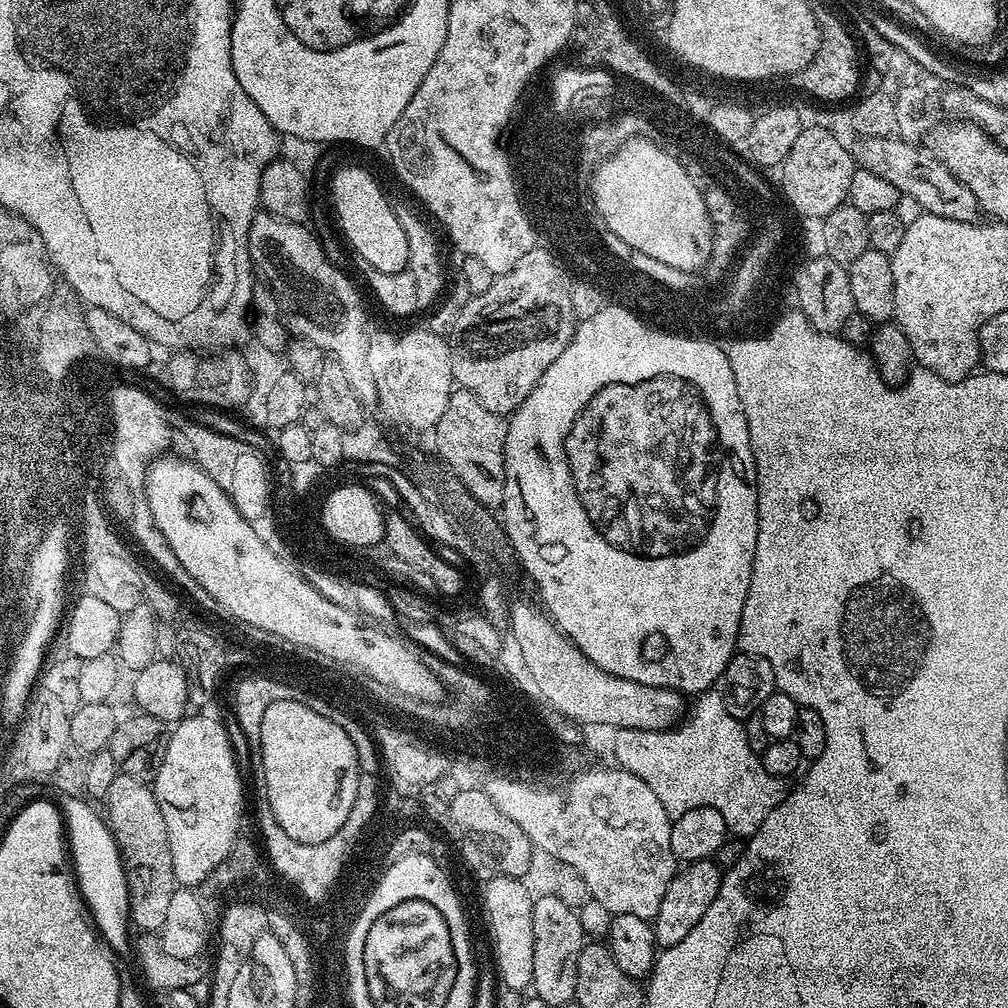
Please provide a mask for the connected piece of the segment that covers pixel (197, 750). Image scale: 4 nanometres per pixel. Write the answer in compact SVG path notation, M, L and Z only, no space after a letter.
M192 716L179 721L171 729L168 745L166 746L166 754L160 769L156 771L156 778L154 781L154 791L158 798L158 806L162 810L162 818L166 818L166 826L168 827L168 837L170 838L170 858L174 862L174 874L176 875L177 885L180 886L197 886L207 878L211 871L223 859L226 859L230 854L232 847L238 841L240 832L240 811L244 808L244 784L240 781L240 772L236 769L236 756L232 753L232 744L228 741L228 732L215 720L212 716Z

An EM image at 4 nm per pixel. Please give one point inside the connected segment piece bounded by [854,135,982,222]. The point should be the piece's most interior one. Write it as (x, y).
(920, 175)

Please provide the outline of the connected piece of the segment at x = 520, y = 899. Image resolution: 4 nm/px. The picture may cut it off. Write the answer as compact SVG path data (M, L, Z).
M496 876L483 881L484 916L492 935L492 952L496 955L494 967L498 980L507 991L523 993L532 983L534 974L534 918L532 897L523 879L515 876Z

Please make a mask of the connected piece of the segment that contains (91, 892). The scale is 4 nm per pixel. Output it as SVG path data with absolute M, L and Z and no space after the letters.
M65 795L62 801L64 801L62 816L66 821L66 836L70 841L70 860L74 865L74 875L78 881L81 897L87 904L105 945L117 957L124 956L130 952L130 936L128 940L130 917L128 884L124 881L124 866L120 862L120 851L116 848L112 832L102 819L101 813L99 816L87 799Z

